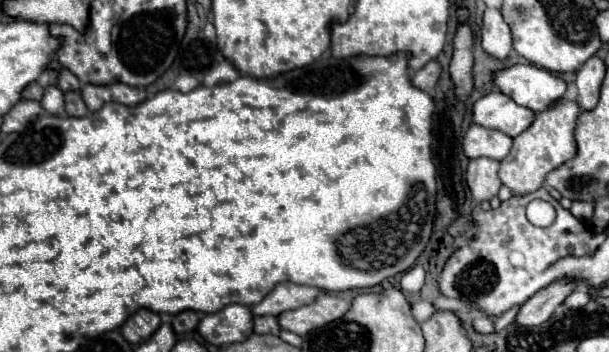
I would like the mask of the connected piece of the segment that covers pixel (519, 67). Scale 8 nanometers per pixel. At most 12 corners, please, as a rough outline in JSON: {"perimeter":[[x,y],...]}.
{"perimeter":[[534,64],[494,72],[494,86],[532,112],[566,90]]}

